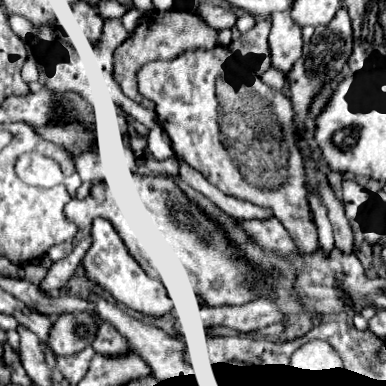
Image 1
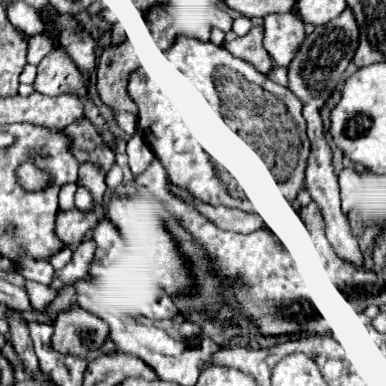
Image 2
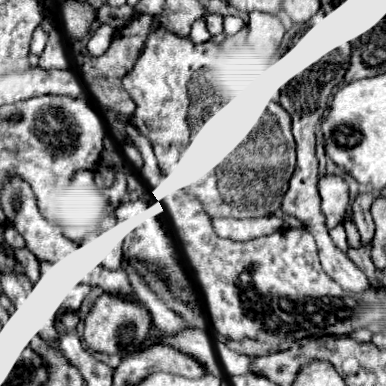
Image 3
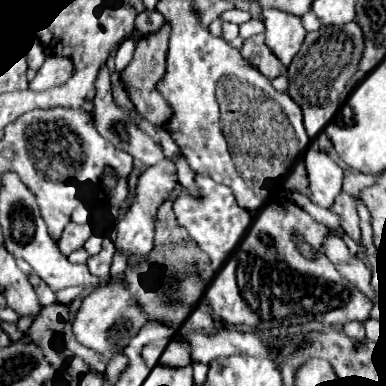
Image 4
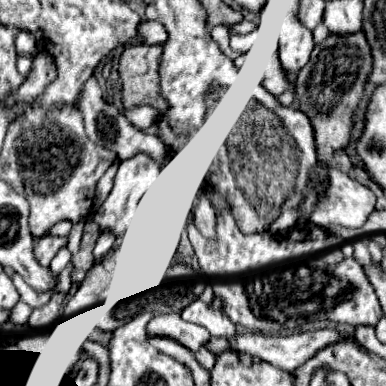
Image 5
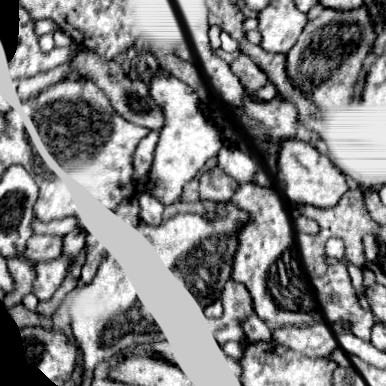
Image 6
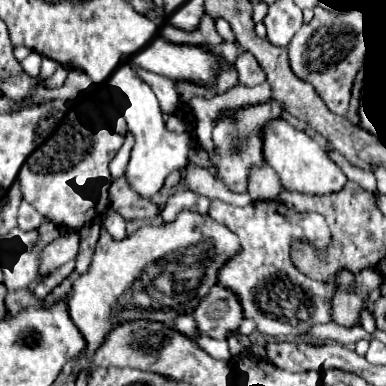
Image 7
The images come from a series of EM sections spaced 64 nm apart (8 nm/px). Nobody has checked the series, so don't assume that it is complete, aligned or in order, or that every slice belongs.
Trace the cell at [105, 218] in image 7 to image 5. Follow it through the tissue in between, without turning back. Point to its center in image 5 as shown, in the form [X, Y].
[105, 242]

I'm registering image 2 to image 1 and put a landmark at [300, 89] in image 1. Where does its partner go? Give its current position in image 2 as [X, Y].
[303, 85]

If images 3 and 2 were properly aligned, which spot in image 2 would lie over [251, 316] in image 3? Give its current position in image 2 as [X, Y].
[242, 308]

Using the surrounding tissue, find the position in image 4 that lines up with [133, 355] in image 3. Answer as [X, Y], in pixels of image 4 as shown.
[121, 352]

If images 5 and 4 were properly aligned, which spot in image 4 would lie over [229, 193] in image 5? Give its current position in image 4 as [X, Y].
[232, 178]

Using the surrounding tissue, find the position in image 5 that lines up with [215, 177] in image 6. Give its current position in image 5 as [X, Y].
[207, 222]

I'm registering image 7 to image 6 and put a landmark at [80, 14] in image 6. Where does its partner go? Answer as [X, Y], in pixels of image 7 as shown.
[63, 41]

